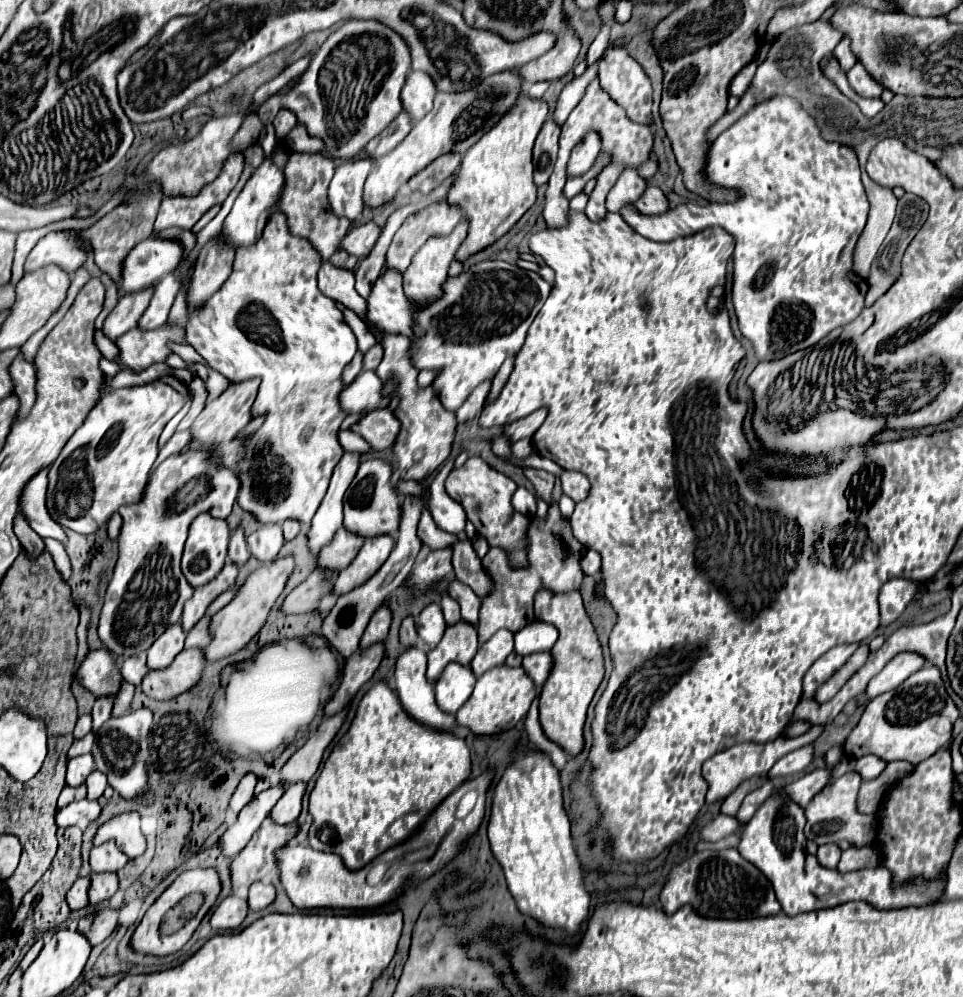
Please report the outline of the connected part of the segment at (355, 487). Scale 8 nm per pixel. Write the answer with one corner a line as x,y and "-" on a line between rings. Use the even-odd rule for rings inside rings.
370,458
360,464
348,492
344,498
344,526
352,534
362,534
362,538
374,538
398,530
400,524
400,496
396,494
392,482
392,466
380,458

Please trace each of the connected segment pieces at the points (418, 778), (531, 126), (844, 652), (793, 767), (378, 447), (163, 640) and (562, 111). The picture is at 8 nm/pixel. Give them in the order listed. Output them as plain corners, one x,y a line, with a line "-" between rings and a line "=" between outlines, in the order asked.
384,680
376,682
360,700
348,732
332,748
324,768
310,792
308,812
312,816
310,846
338,854
350,870
366,866
386,848
404,842
454,788
470,776
470,750
456,732
432,730
416,722
400,704
396,690
=
528,94
518,96
518,106
482,142
474,144
452,180
448,202
460,204
464,216
470,222
468,236
456,252
458,260
466,260
470,254
486,248
506,234
520,216
536,202
536,184
532,180
532,146
548,116
548,104
544,100
530,98
=
860,642
854,646
836,646
834,650
828,650
818,662
814,662
814,666
808,670
808,674
803,679
803,698
812,700
816,690
830,676
834,676
834,672
838,672
846,664
846,660
854,654
854,650
858,646
860,646
=
808,744
804,748
794,750
792,754
786,754
784,758
780,758
772,768
770,768
770,778
778,778
778,776
790,776
790,774
800,774
804,772
810,762
814,760
814,744
=
384,408
366,414
366,418
362,418
362,422
356,422
350,430
360,434
370,444
372,452
382,452
392,446
400,426
392,412
=
176,622
174,626
168,626
164,634
148,650
148,668
152,670
166,668
174,660
174,656
184,648
184,638
186,634
180,622
=
594,62
594,66
588,66
584,70
582,76
574,76
560,92
560,98
558,98
558,104
554,108
554,122
558,122
558,126
562,126
566,122
566,118
570,116
570,112
578,106
578,100
582,98
582,94
586,92
586,86
598,76
598,64
600,62

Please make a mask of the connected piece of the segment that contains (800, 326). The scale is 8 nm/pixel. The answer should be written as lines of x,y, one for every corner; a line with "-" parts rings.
776,96
776,98
770,98
770,100
756,104
746,116
742,116
736,124
732,124
728,130
724,130
714,140
710,160
708,160
708,166
706,166
706,176
712,184
718,182
718,186
742,190
742,198
736,204
708,204
708,206
678,204
678,206
666,210
666,214
653,216
638,214
638,210
634,210
634,206
622,206
620,212
622,212
624,222
630,228
634,228
634,232
642,234
644,238
658,242
669,242
678,238
678,236
690,236
694,232
700,232
702,228
710,228
712,224
722,226
724,230
728,230
734,236
734,240
736,240
736,246
734,246
734,286
732,286
734,308
736,308
740,332
752,342
758,360
778,360
778,358
784,358
788,354
794,354
796,350
804,350
808,346
814,346
818,340
828,336
834,328
846,326
846,324
850,324
852,320
858,318
858,314
864,308
864,294
868,290
868,284
852,272
852,252
854,252
856,240
858,240
858,236
860,236
860,232
866,224
866,218
868,218
868,198
866,198
866,192
864,192
864,186
862,186
862,180
860,180
860,166
858,166
858,156
854,154
854,148
850,148
846,144
822,140
816,122
798,106
798,102
794,98

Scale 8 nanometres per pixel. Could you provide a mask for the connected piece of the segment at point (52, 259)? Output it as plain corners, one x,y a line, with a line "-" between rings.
50,232
46,234
28,254
24,270
38,270
46,264
62,266
66,272
76,272
86,260
82,244
70,232

